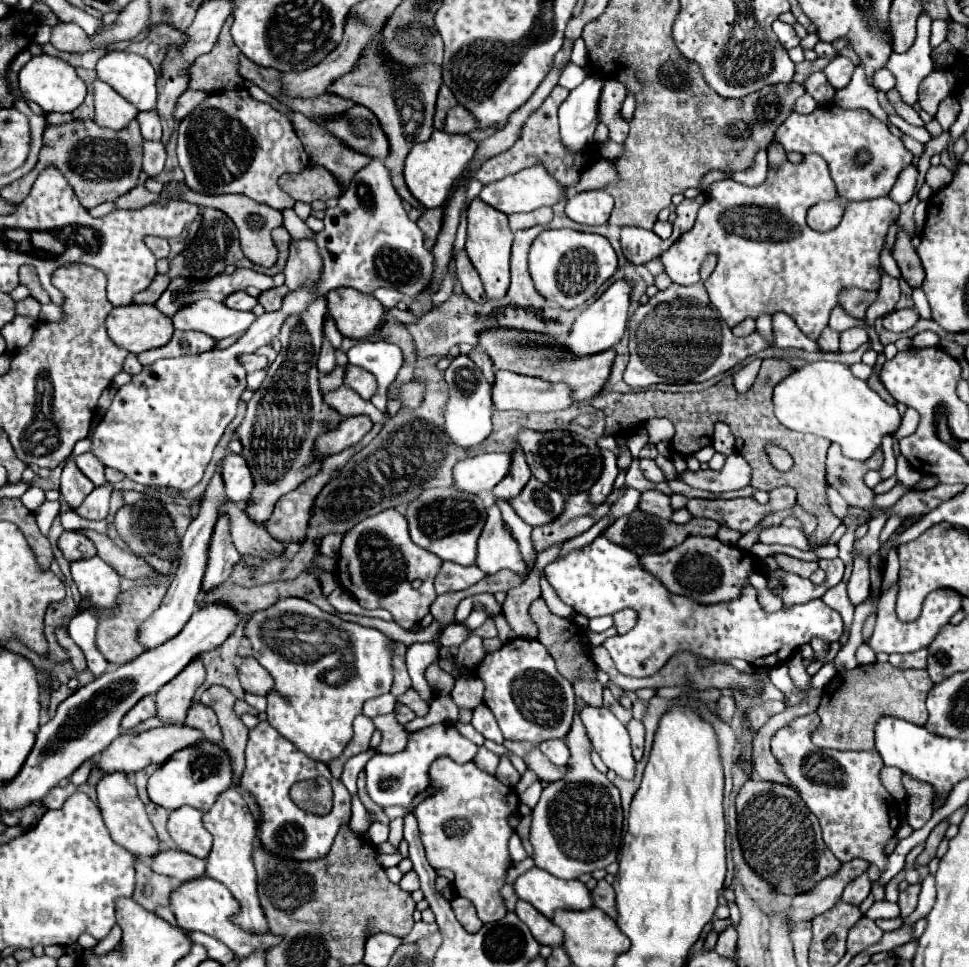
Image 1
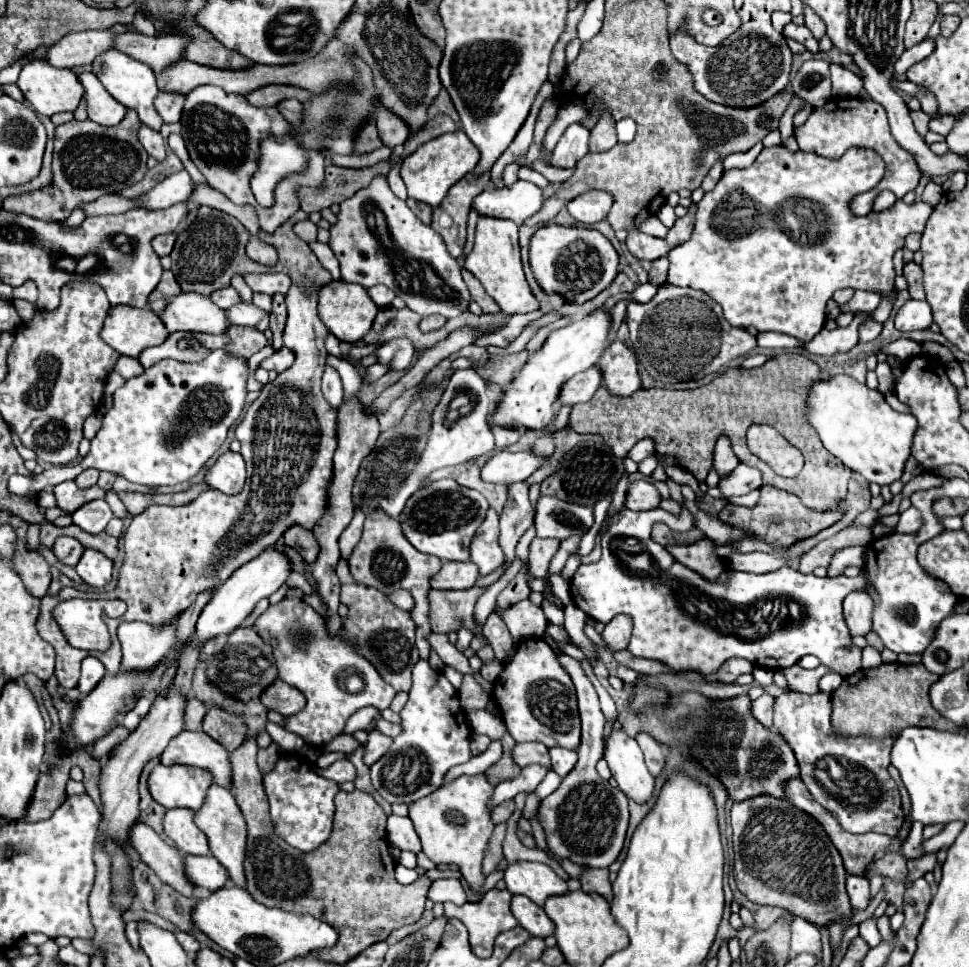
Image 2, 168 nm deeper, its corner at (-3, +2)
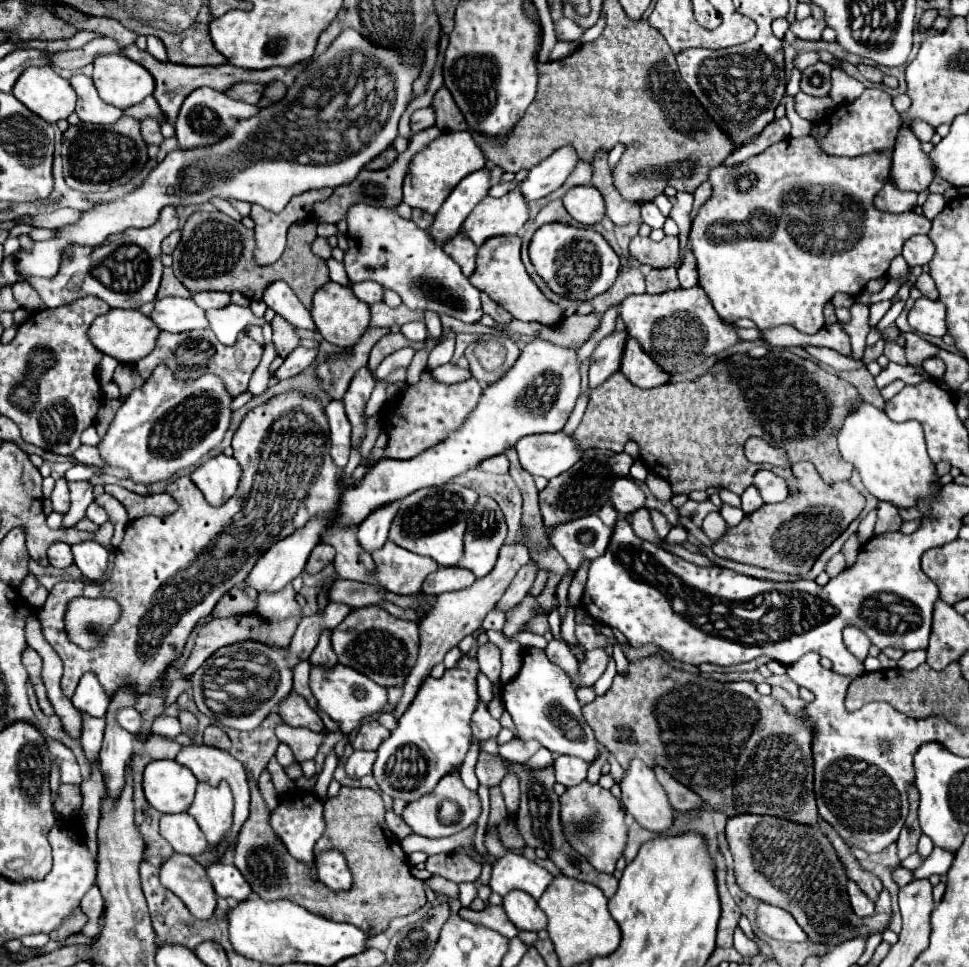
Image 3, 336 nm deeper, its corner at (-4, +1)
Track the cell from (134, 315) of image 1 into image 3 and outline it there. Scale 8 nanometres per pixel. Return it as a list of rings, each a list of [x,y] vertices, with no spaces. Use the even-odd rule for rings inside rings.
[[[111,309],[109,313],[97,317],[89,329],[89,339],[101,353],[131,365],[153,351],[157,337],[159,327],[155,327],[155,323],[147,315],[143,315],[141,311],[125,311],[125,309]]]

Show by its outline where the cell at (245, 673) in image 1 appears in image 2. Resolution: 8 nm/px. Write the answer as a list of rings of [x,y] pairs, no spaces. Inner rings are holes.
[[[276,680],[270,688],[266,688],[260,696],[260,702],[274,712],[280,712],[282,716],[294,716],[302,706],[306,706],[306,696],[298,692],[294,686],[288,686],[282,680]]]

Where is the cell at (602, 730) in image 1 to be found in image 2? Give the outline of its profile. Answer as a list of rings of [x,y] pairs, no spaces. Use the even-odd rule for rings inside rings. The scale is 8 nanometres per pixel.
[[[612,730],[606,740],[604,760],[612,770],[618,788],[634,802],[646,804],[654,794],[654,776],[644,764],[644,754],[638,742],[622,730]]]

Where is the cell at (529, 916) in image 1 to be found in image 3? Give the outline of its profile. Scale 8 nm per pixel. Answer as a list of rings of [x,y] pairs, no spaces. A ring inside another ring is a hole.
[[[511,891],[503,897],[503,909],[507,911],[509,919],[517,929],[523,931],[543,931],[547,929],[545,913],[539,909],[537,901],[523,893],[523,891]]]

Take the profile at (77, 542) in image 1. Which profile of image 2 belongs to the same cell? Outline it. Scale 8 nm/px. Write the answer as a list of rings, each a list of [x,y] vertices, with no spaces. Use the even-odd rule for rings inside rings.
[[[60,536],[54,542],[54,548],[52,550],[54,550],[56,558],[62,564],[66,564],[66,566],[76,566],[76,562],[80,560],[80,556],[84,552],[84,548],[80,546],[80,542],[74,540],[74,538],[68,538],[68,536]]]

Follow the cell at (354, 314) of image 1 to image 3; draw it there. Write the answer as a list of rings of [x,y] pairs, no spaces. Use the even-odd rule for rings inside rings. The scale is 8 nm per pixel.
[[[333,281],[315,291],[311,315],[313,315],[313,321],[319,329],[319,333],[323,335],[323,339],[333,343],[333,345],[339,345],[343,349],[353,347],[361,339],[361,335],[367,331],[369,319],[371,319],[369,305],[359,301],[353,295],[351,285],[339,285],[339,283],[333,283]]]

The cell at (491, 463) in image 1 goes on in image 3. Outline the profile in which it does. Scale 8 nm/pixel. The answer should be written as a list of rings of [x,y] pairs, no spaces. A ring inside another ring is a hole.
[[[543,433],[519,439],[515,445],[521,467],[533,477],[553,479],[573,467],[583,453],[575,447],[571,435],[565,433]]]

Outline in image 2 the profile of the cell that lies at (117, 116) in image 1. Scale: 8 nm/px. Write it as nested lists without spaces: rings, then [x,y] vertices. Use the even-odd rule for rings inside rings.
[[[92,72],[78,74],[78,80],[86,92],[86,108],[90,120],[102,126],[116,126],[126,116],[126,108],[116,102],[110,94],[106,94],[100,80]]]

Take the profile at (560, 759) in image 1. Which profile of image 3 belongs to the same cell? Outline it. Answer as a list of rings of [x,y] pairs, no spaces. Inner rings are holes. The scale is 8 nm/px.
[[[557,755],[553,763],[555,777],[565,787],[581,783],[587,777],[587,767],[589,767],[587,761],[577,759],[577,757],[567,757],[567,755]]]

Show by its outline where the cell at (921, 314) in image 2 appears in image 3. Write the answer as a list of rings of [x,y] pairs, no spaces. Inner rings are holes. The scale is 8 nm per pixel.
[[[919,297],[915,305],[909,309],[909,325],[919,335],[933,335],[943,337],[947,333],[945,329],[945,307],[939,301],[929,301],[925,297]]]

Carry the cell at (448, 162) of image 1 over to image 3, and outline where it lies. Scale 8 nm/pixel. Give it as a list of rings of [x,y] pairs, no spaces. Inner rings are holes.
[[[445,131],[441,137],[437,137],[433,143],[429,143],[423,151],[419,151],[413,157],[403,183],[403,201],[409,207],[419,207],[435,215],[443,201],[449,197],[449,193],[455,189],[455,185],[465,175],[477,171],[483,165],[485,155],[483,151],[479,151],[479,145],[475,143],[469,131]]]

